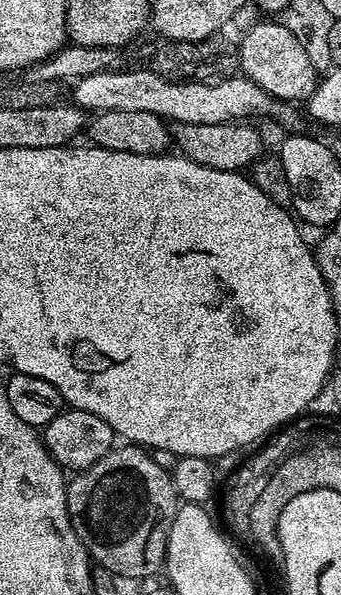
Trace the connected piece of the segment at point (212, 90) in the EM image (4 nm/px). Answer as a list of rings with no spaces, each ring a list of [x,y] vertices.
[[[148,67],[126,70],[110,70],[96,72],[90,76],[82,76],[73,88],[72,103],[84,108],[86,113],[96,114],[111,110],[143,110],[147,114],[155,114],[162,120],[172,123],[225,123],[245,122],[248,116],[270,116],[278,120],[285,130],[297,130],[302,126],[301,116],[292,103],[277,100],[255,82],[251,82],[243,74],[218,79],[216,82],[200,80],[168,80]]]

